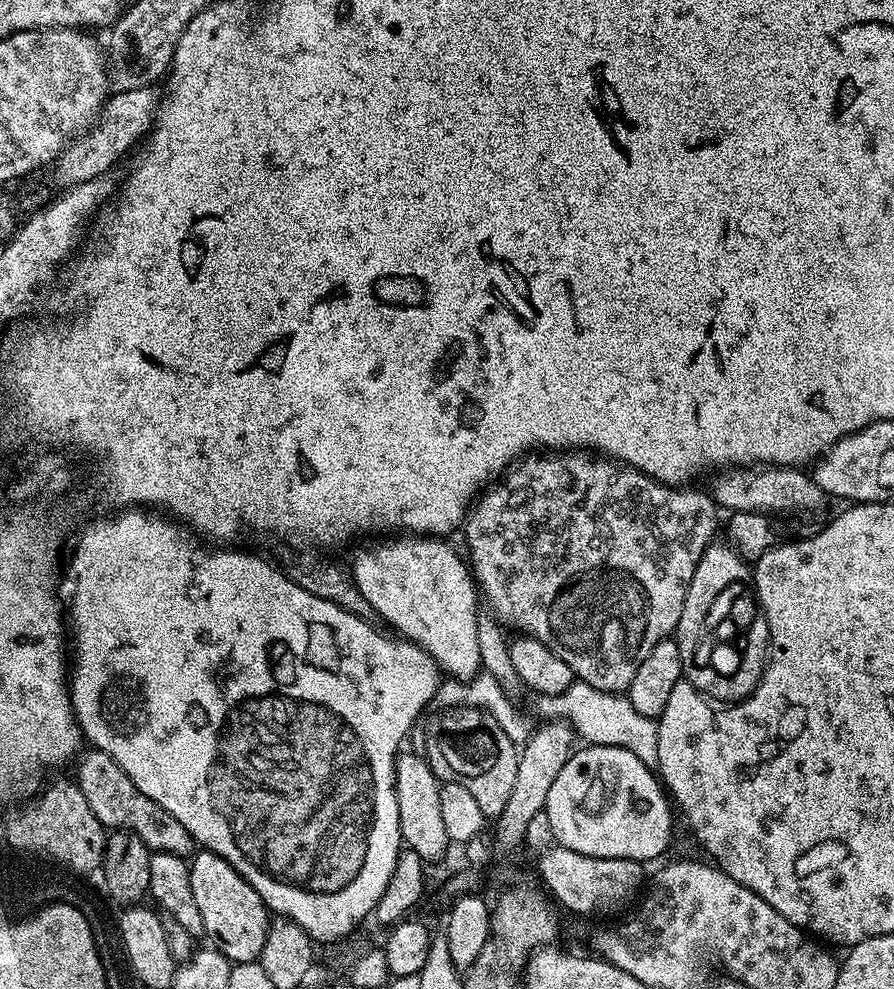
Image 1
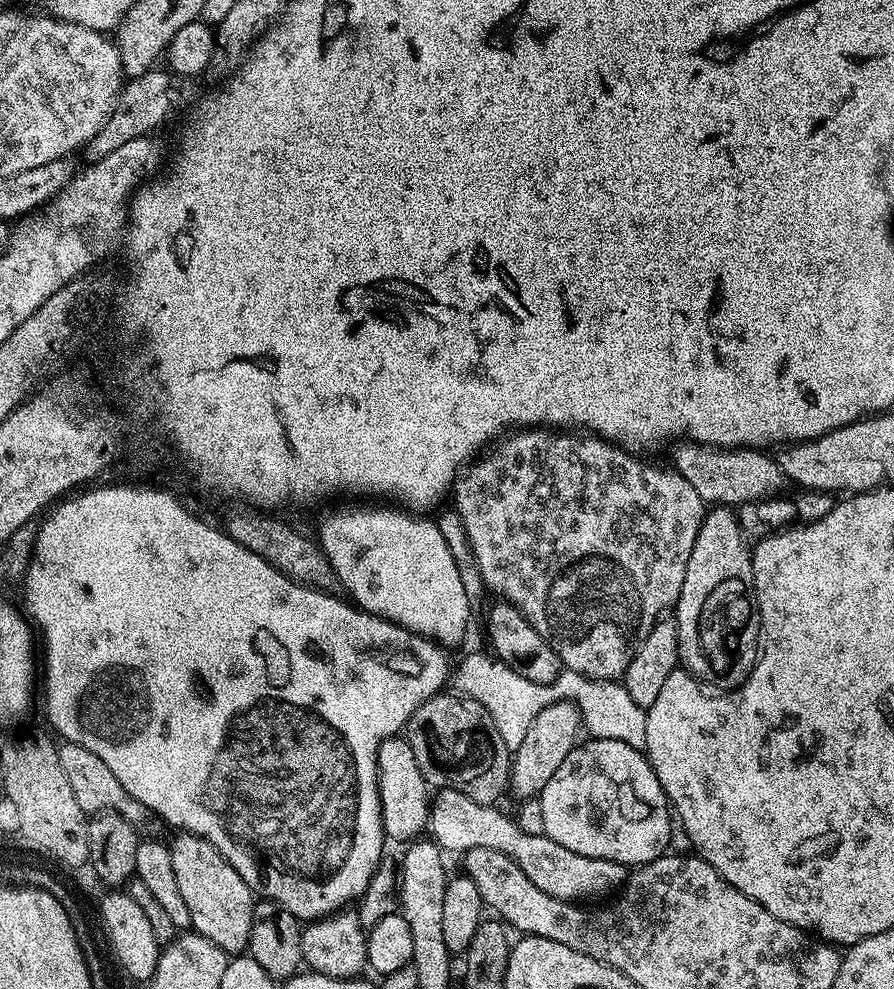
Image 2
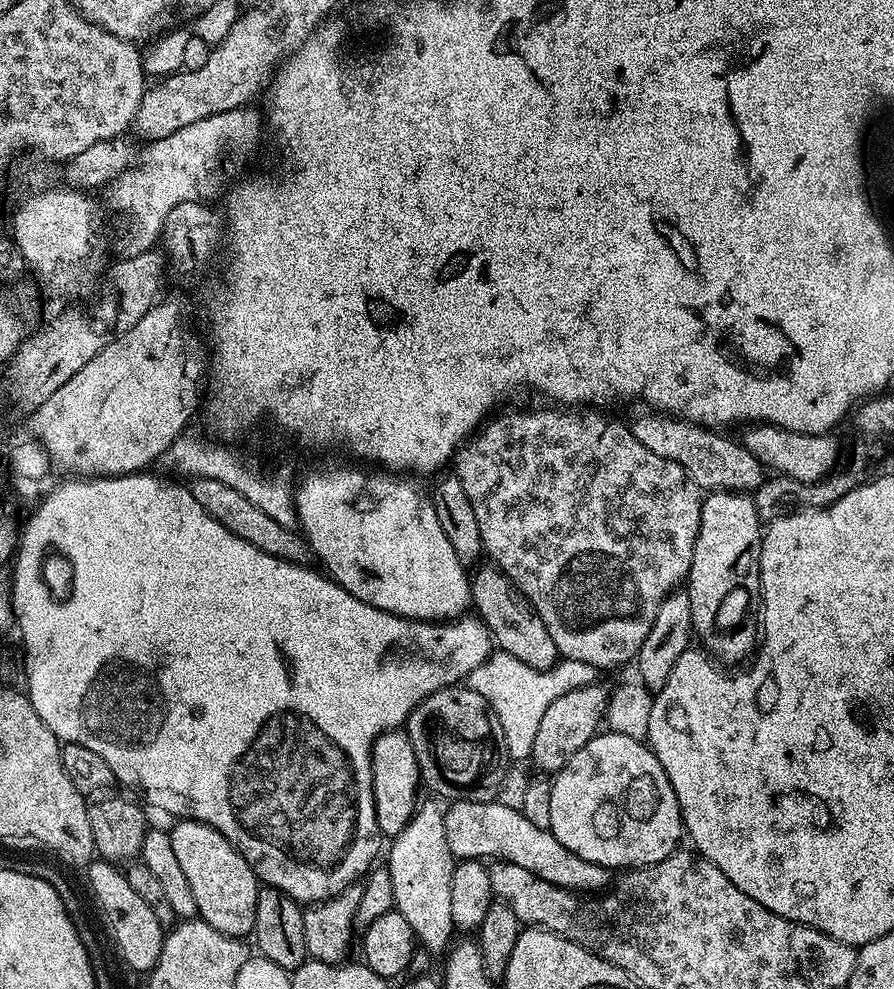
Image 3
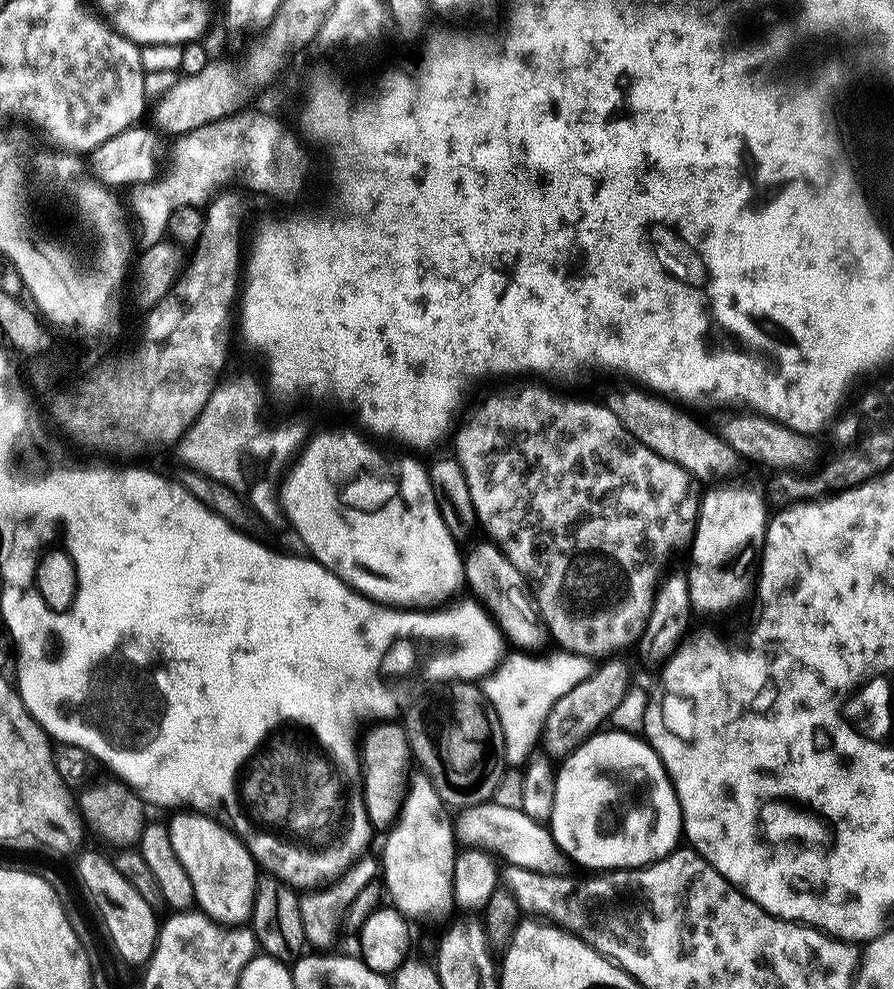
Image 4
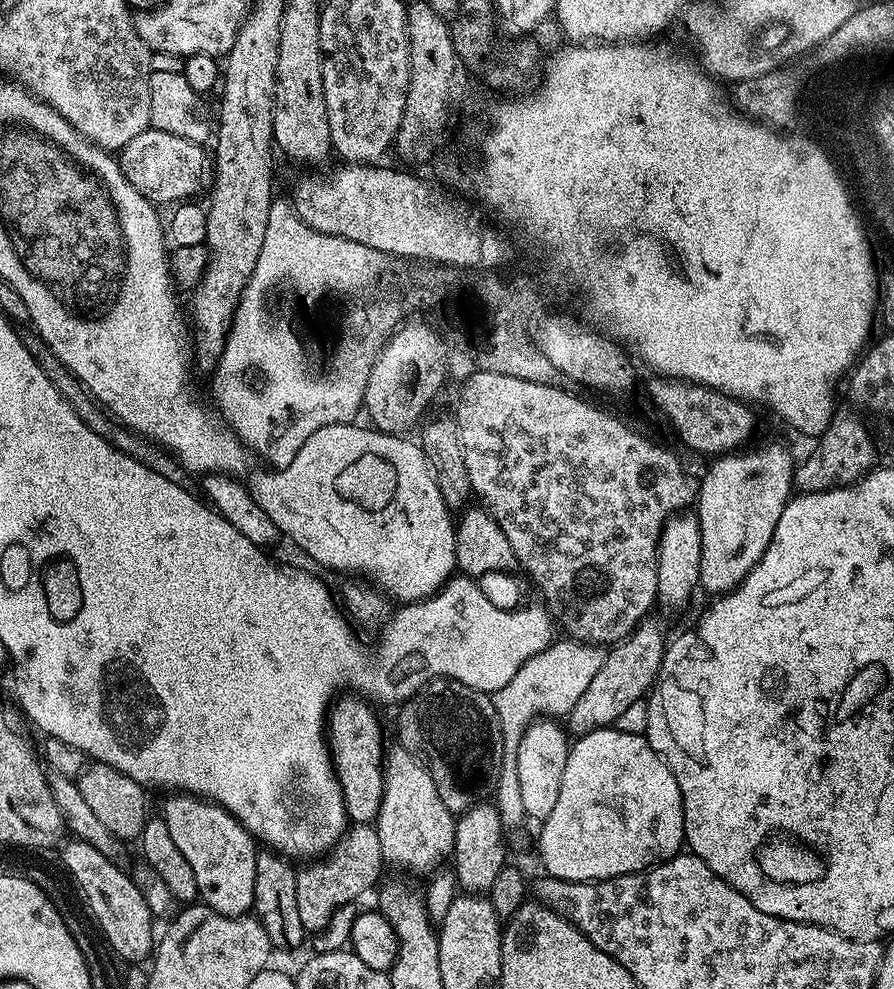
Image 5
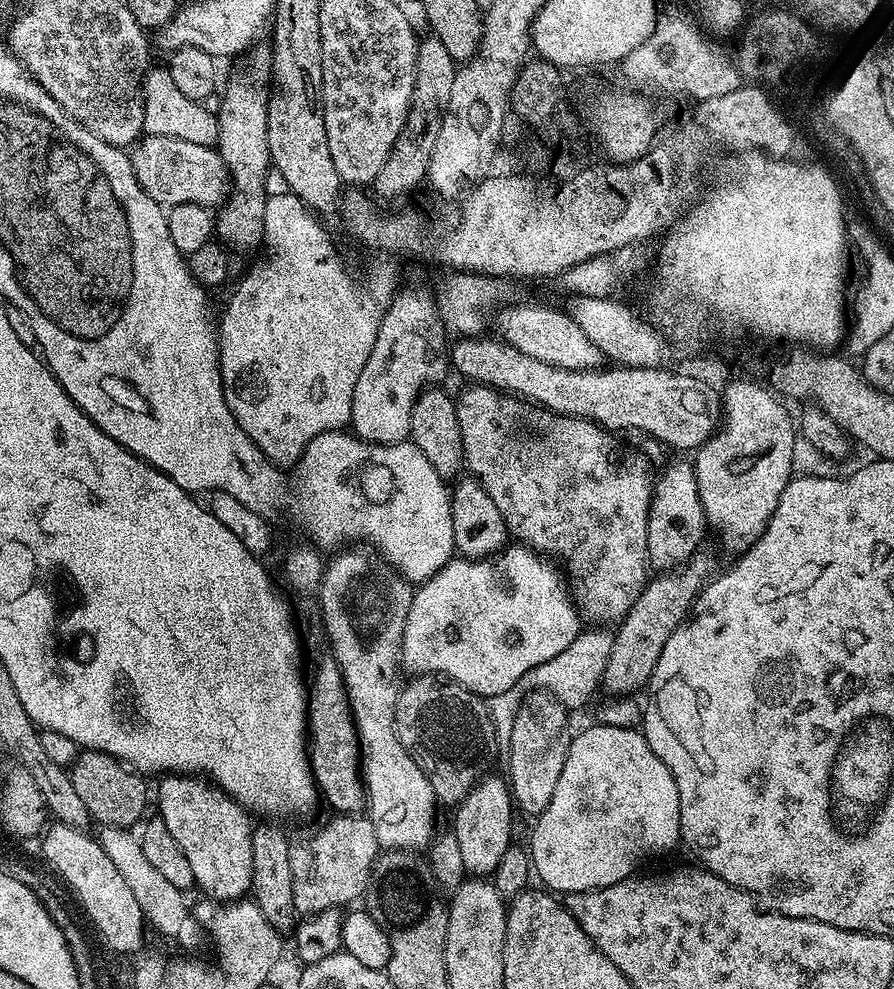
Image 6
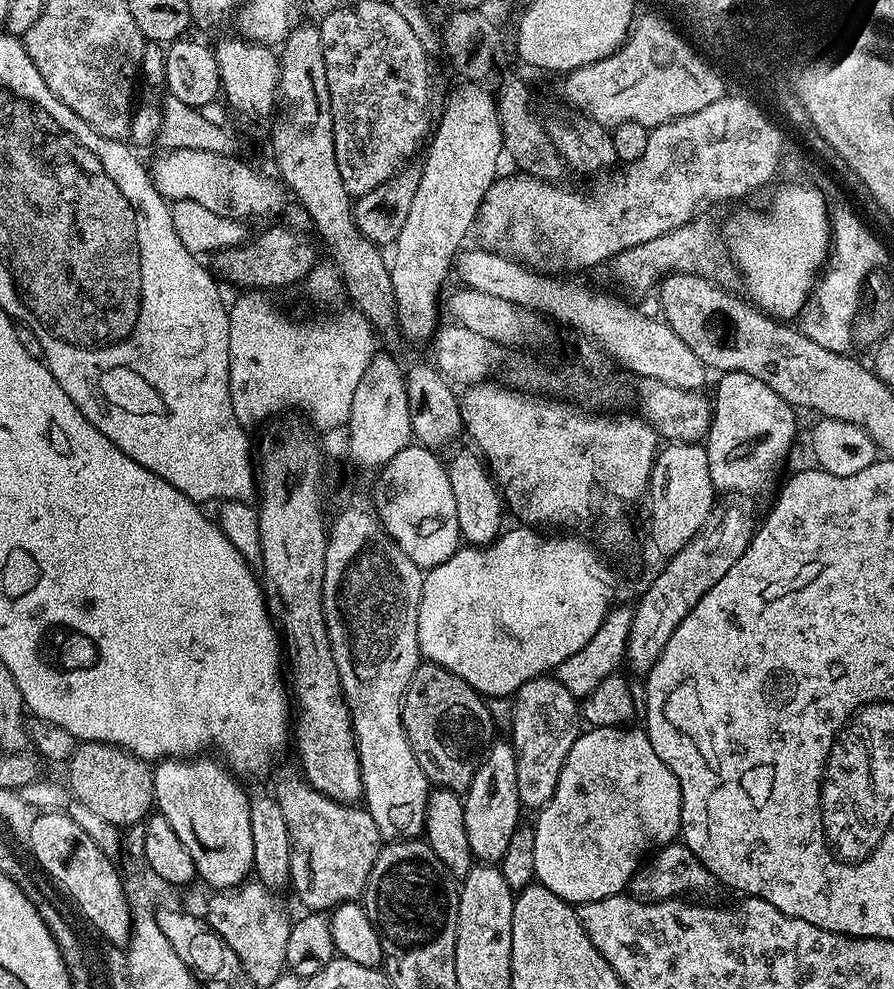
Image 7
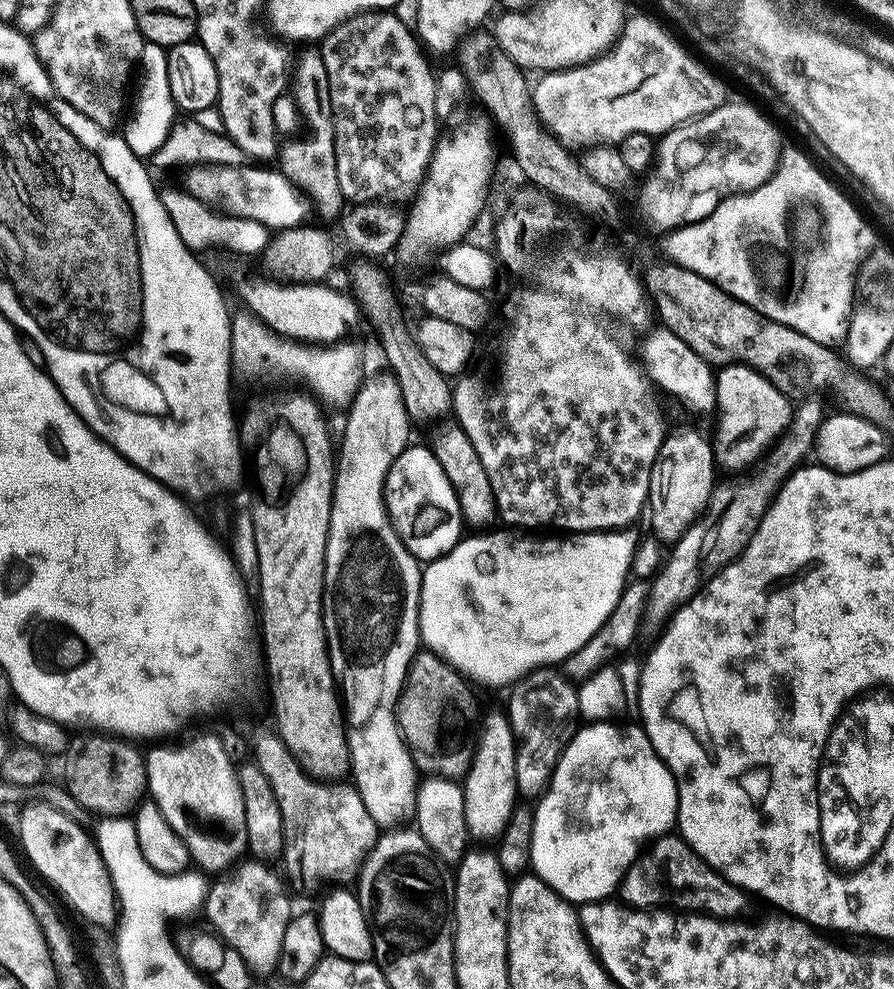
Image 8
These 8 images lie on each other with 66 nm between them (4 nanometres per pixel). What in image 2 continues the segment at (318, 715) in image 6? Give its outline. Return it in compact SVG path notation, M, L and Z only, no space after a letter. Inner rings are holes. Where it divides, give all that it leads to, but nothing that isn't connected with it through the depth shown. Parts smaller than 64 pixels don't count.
M407 739L386 740L380 747L380 808L384 814L384 833L389 841L415 841L423 837L429 827L432 815L430 785Z

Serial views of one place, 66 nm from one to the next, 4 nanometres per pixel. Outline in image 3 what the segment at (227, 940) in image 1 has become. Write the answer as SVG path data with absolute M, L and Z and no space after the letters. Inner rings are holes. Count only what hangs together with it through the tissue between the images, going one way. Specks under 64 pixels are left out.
M187 818L173 824L176 825L171 825L170 831L174 855L186 873L186 882L190 882L199 919L227 936L247 937L247 932L249 935L256 926L256 903L260 897L254 870L240 851L209 824Z

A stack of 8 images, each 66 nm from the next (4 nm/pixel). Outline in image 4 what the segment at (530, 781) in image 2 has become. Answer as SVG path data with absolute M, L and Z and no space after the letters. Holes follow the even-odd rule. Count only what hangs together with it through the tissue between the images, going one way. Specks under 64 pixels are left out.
M624 658L605 659L601 668L600 665L593 667L586 682L578 682L578 686L570 690L570 694L562 694L562 698L554 702L542 733L542 744L544 742L547 748L545 751L551 757L563 758L570 755L582 742L586 742L611 721L614 710L630 690L628 664L620 659Z

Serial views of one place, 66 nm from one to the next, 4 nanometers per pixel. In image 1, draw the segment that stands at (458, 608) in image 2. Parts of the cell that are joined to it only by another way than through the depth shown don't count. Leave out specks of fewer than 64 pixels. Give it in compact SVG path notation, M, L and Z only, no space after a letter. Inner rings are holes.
M400 534L395 538L384 538L375 548L368 544L360 548L352 556L350 573L352 580L358 586L362 598L374 606L377 617L385 620L392 629L411 644L417 644L445 677L454 680L471 680L481 671L480 655L478 654L478 589L476 581L466 563L444 538L418 536L415 534Z

